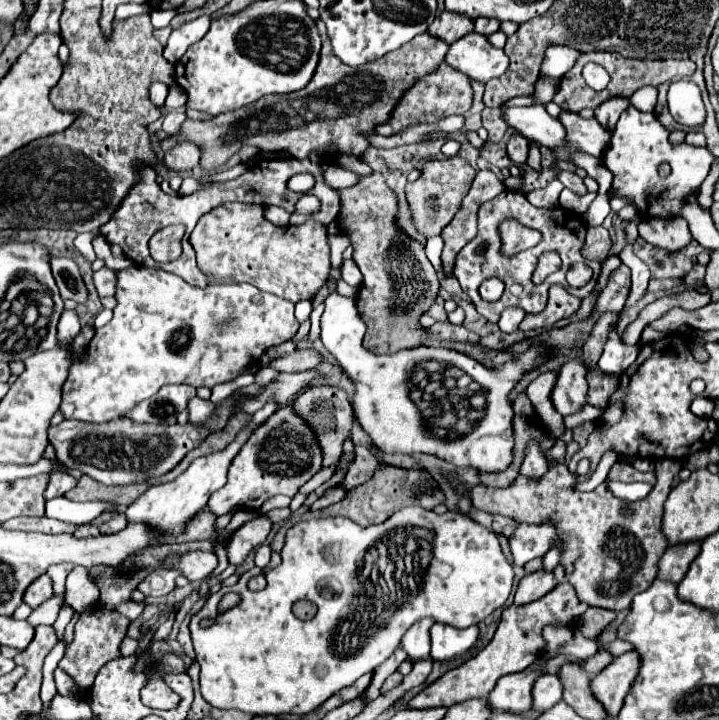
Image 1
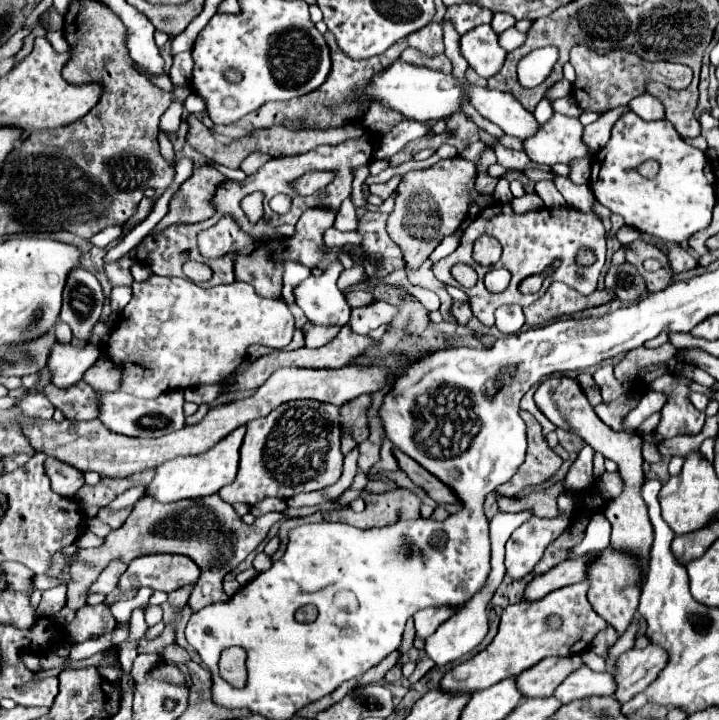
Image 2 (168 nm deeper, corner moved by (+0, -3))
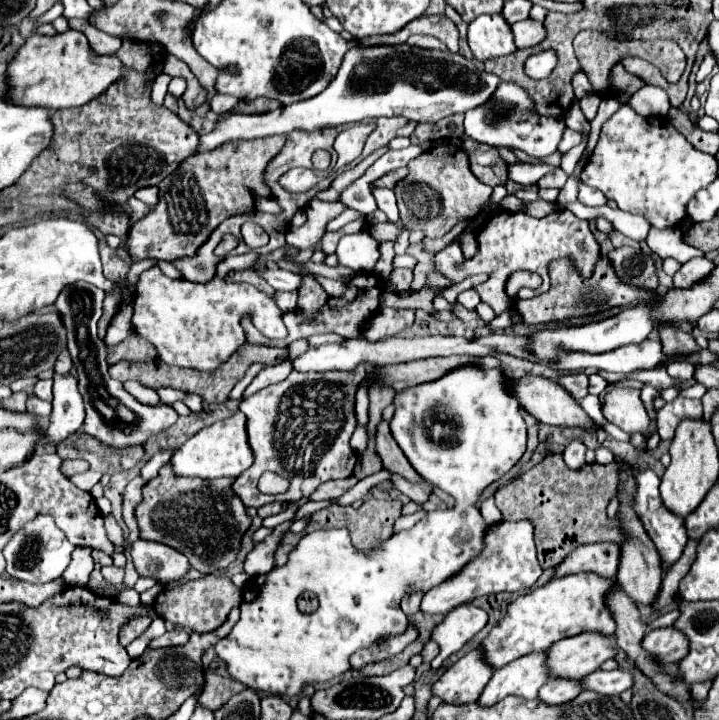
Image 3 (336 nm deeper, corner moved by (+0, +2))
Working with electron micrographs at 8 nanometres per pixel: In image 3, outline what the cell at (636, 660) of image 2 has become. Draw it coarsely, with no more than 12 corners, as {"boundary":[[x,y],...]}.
{"boundary":[[674,628],[648,632],[642,646],[660,666],[688,654],[688,638]]}

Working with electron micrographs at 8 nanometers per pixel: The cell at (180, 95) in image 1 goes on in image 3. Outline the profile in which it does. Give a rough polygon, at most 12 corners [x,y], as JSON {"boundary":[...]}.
{"boundary":[[216,94],[208,100],[212,112],[232,110],[238,104],[236,98]]}

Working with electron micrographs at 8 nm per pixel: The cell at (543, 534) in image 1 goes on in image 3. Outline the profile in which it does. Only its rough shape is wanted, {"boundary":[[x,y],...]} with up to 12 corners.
{"boundary":[[502,522],[460,574],[426,592],[448,614],[492,592],[530,588],[542,568],[534,526]]}

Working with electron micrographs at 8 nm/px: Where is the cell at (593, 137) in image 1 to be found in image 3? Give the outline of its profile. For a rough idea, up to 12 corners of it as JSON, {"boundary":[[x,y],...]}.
{"boundary":[[500,82],[468,110],[464,132],[536,158],[558,152],[564,118],[540,116]]}

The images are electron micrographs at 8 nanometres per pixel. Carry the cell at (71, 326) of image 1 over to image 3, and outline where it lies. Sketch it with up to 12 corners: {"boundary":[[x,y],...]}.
{"boundary":[[54,372],[48,446],[58,446],[84,420],[72,374]]}

